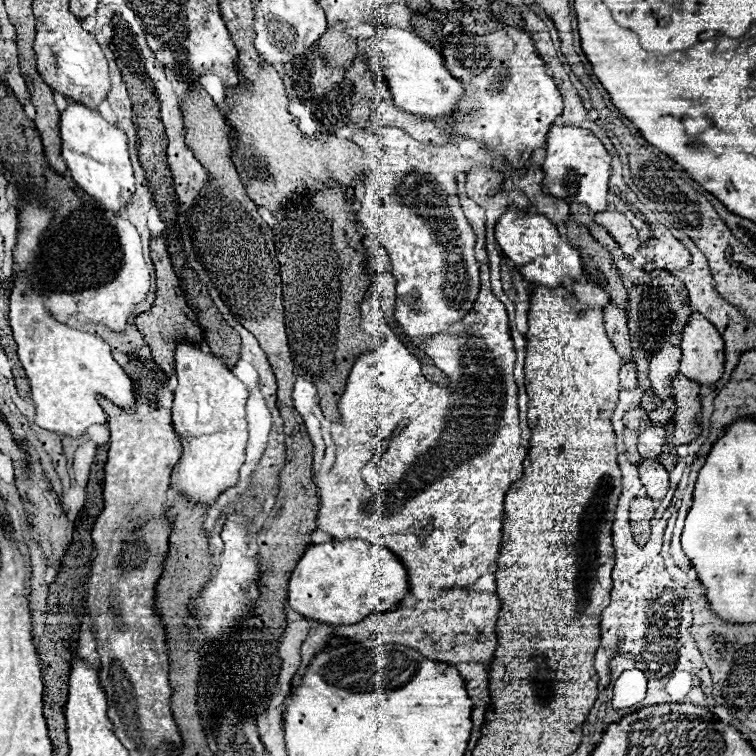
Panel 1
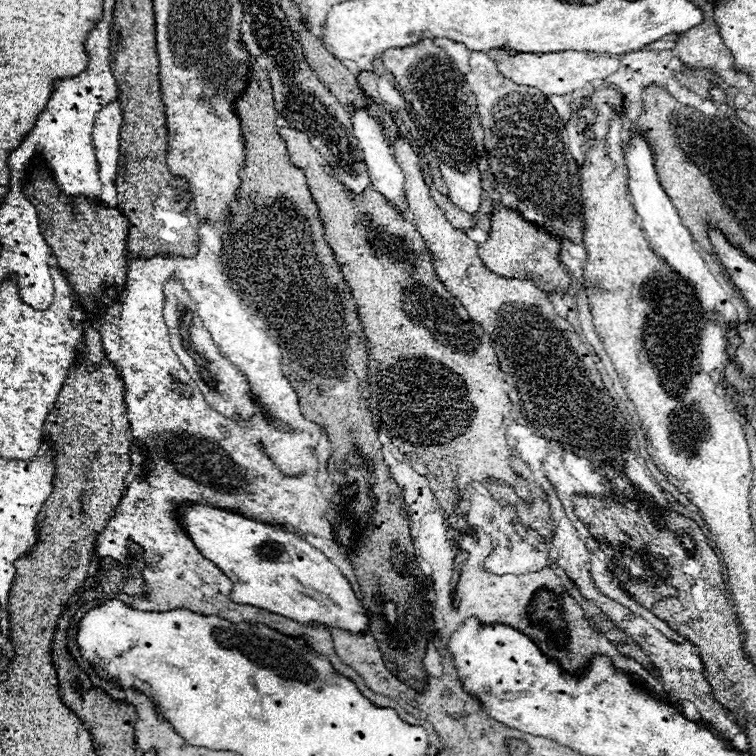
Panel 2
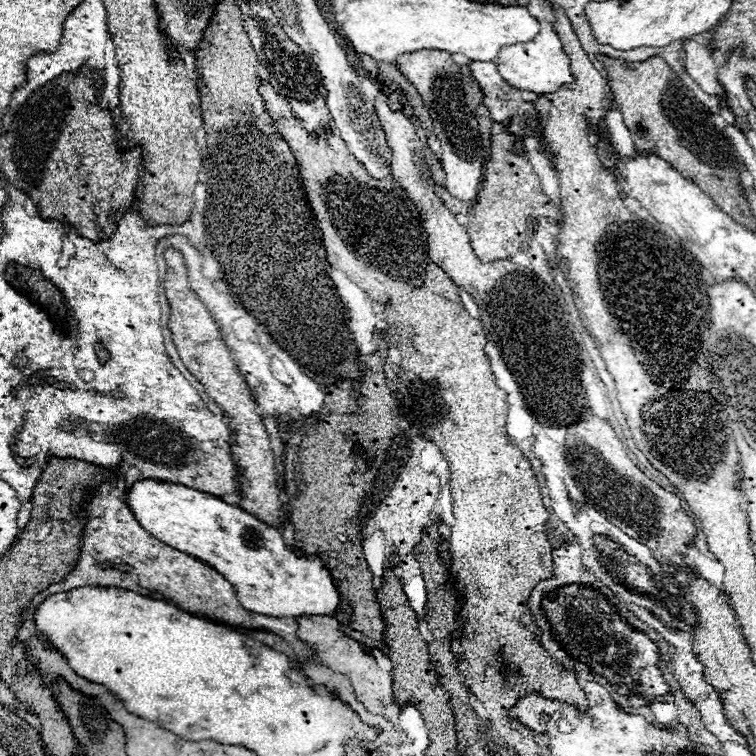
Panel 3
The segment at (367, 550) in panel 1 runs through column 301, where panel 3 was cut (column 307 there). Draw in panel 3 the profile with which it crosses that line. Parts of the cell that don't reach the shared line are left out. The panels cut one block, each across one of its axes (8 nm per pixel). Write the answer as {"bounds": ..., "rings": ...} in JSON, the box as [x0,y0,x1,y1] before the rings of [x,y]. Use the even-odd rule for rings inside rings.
{"bounds":[126,480,338,616],"rings":[[[138,480],[128,490],[126,504],[130,512],[136,516],[140,526],[154,534],[164,544],[178,548],[218,570],[234,590],[238,592],[238,602],[250,612],[264,612],[270,616],[302,616],[302,614],[324,614],[332,616],[338,608],[338,590],[332,584],[330,572],[322,566],[318,558],[306,558],[300,552],[288,550],[282,540],[282,534],[274,528],[248,514],[246,510],[226,504],[224,500],[172,482],[156,482],[156,480]]]}

